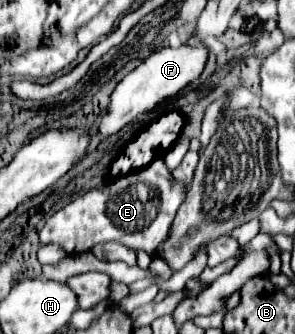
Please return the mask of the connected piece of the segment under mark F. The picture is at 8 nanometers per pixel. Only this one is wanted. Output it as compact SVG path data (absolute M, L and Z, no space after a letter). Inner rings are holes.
M185 42L179 48L171 48L171 46L157 48L147 60L143 60L133 72L129 72L117 84L115 92L111 94L107 114L97 120L99 134L103 138L107 138L109 134L113 134L113 132L121 130L125 124L129 124L135 116L149 112L157 104L161 104L163 100L169 100L175 94L179 94L185 86L189 86L195 78L199 78L205 62L207 62L207 48L205 46L195 46L191 42Z

